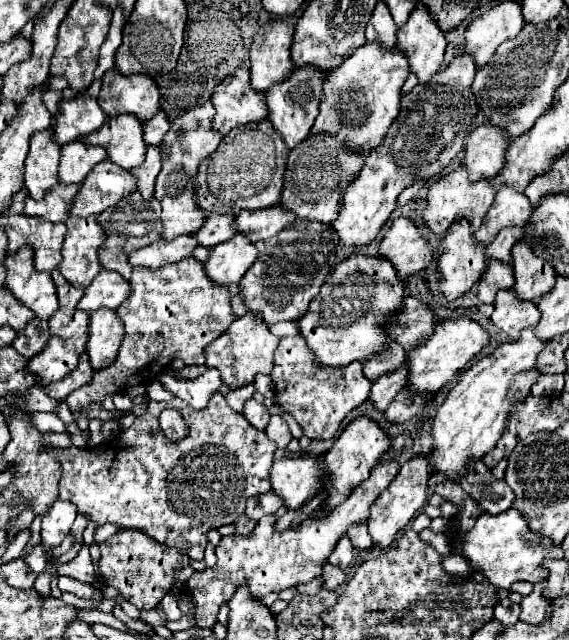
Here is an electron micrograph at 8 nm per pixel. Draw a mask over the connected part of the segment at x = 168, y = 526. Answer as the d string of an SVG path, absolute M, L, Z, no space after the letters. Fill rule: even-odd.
M214 394L208 408L192 410L180 398L172 402L154 402L150 400L148 410L142 416L136 416L134 424L122 432L120 438L108 442L106 452L96 456L86 448L54 448L54 458L62 462L62 478L60 478L60 498L74 502L78 512L90 516L98 526L112 522L122 528L138 528L144 530L150 538L158 540L166 546L176 546L180 552L186 552L192 560L204 560L206 548L206 532L210 528L220 528L224 524L232 524L246 510L246 500L250 496L262 494L270 490L270 464L274 462L276 444L266 436L266 432L256 430L242 414L234 412L224 396ZM174 408L182 414L188 424L186 438L172 442L162 436L158 418L162 410Z

